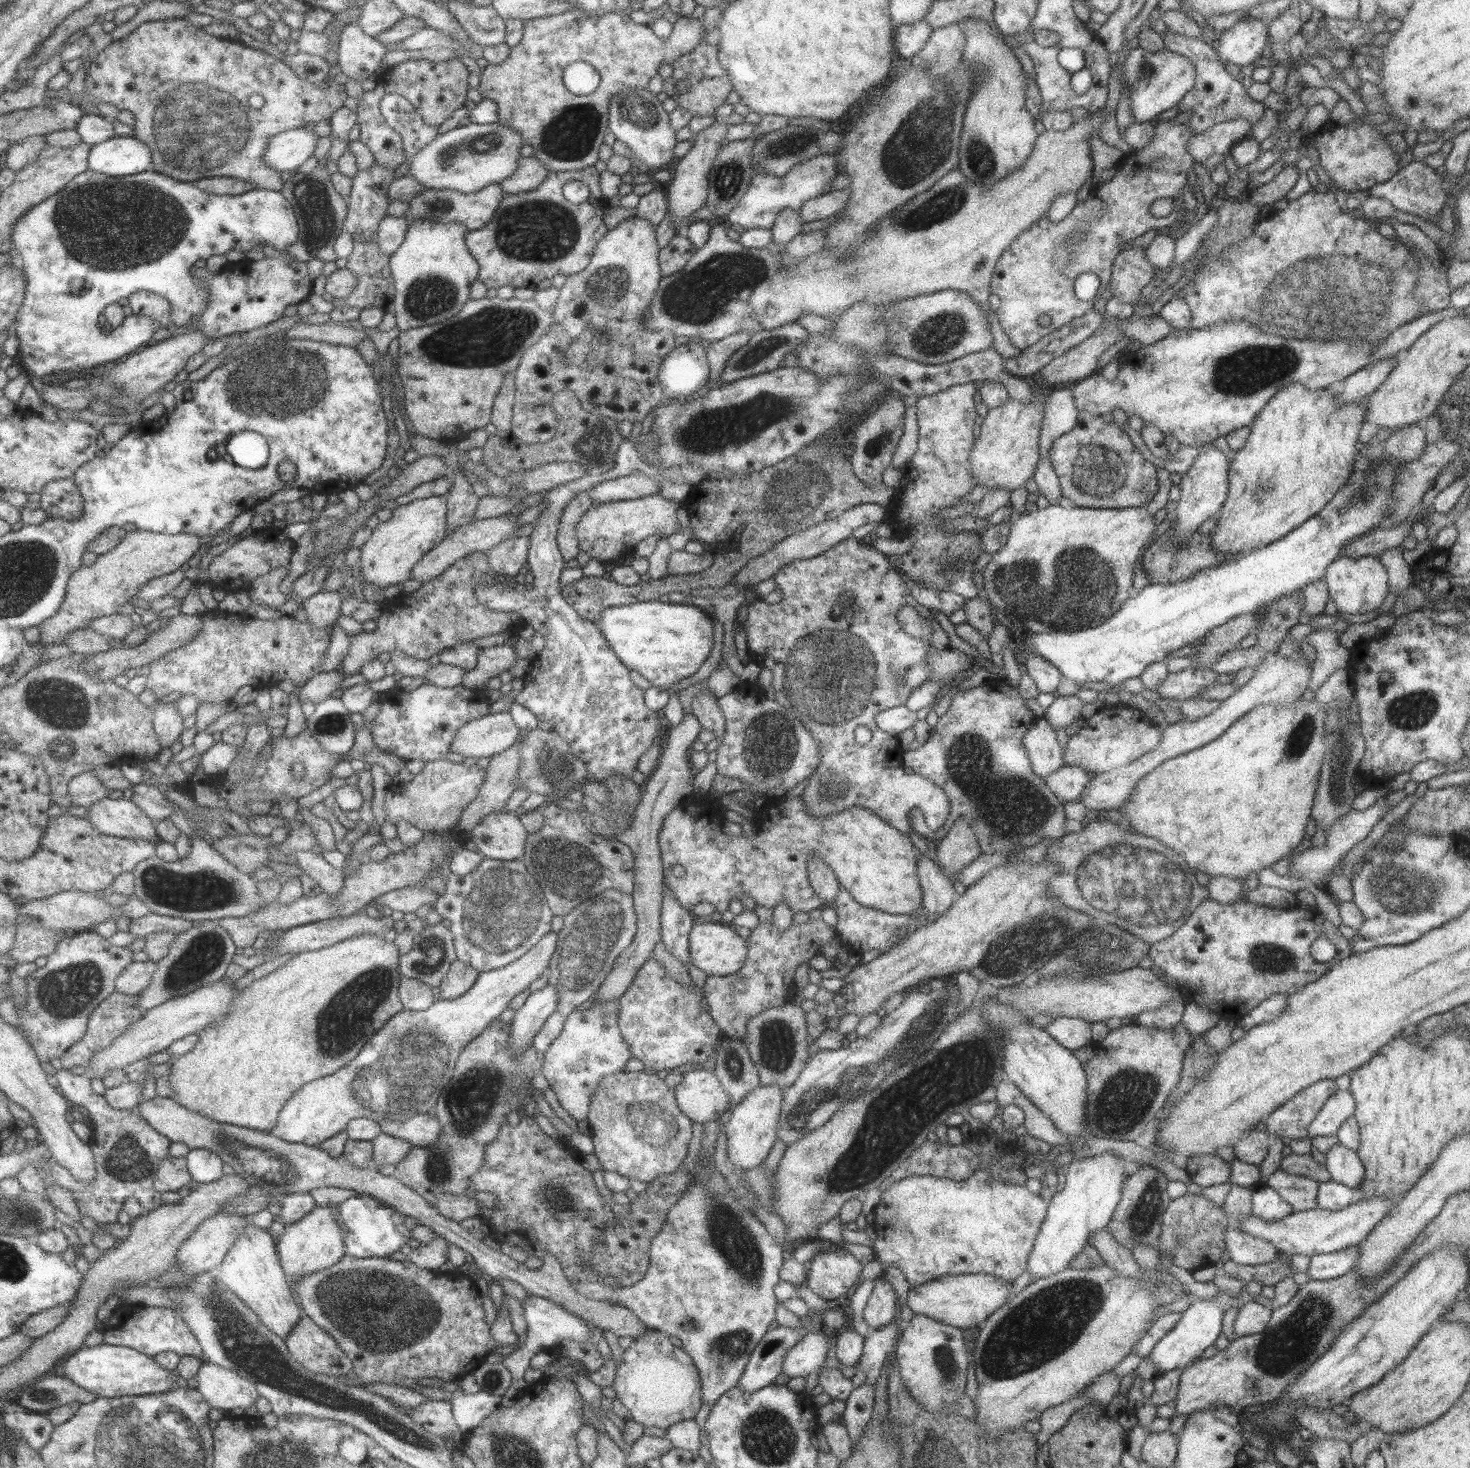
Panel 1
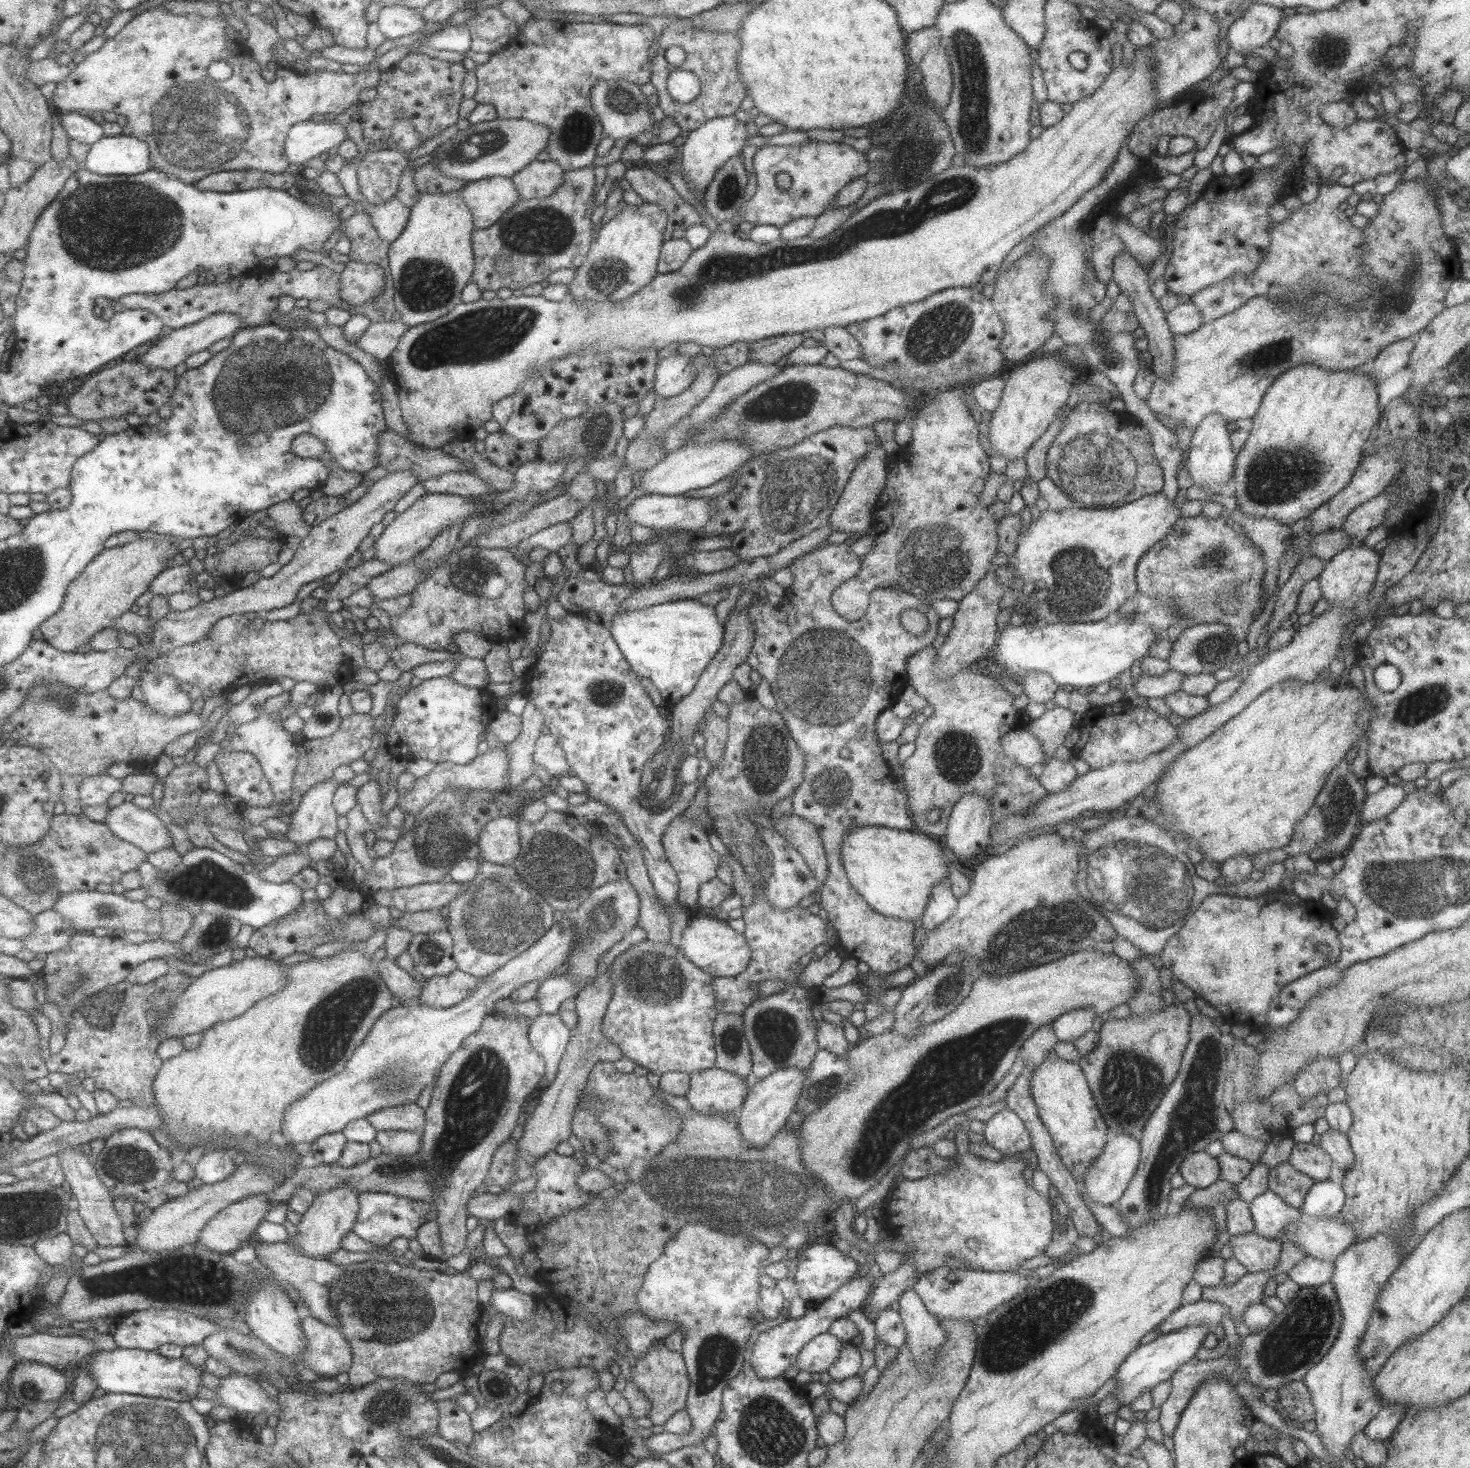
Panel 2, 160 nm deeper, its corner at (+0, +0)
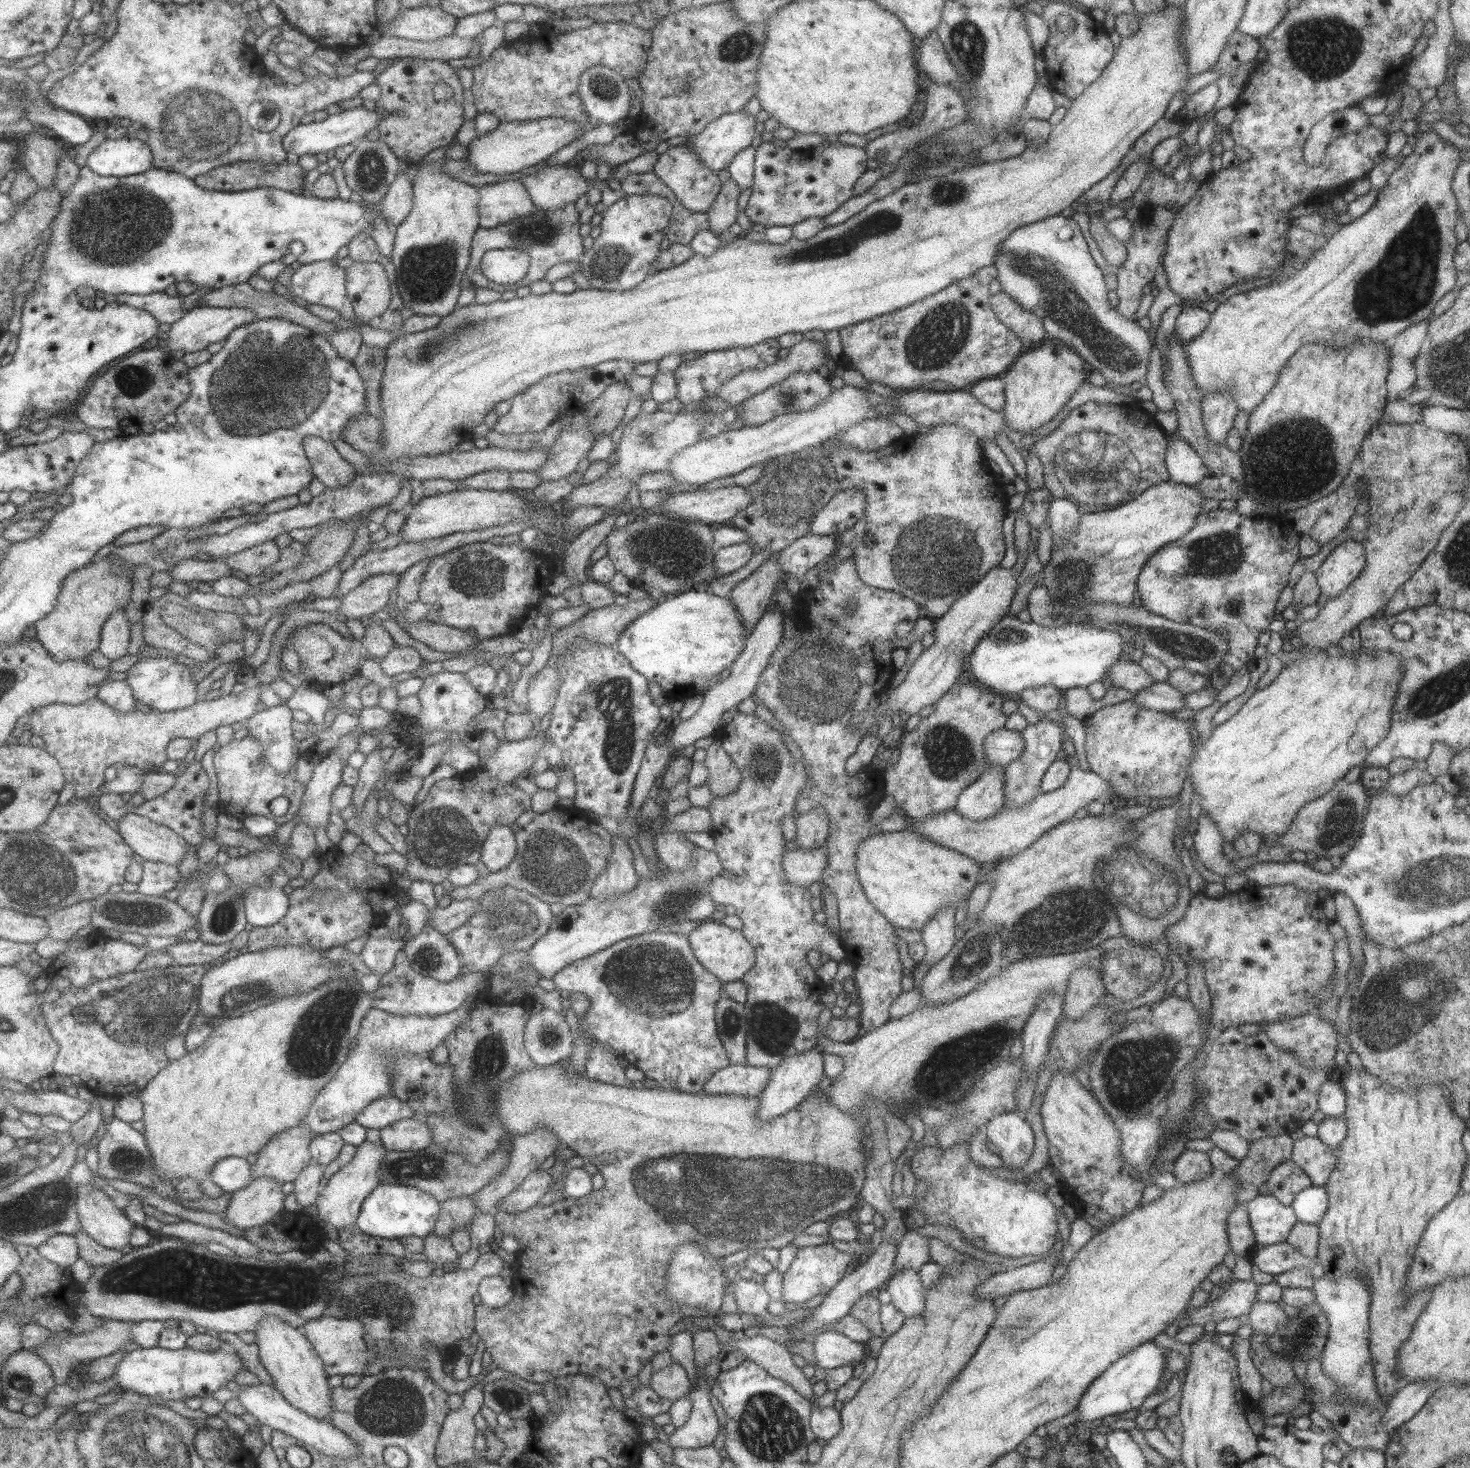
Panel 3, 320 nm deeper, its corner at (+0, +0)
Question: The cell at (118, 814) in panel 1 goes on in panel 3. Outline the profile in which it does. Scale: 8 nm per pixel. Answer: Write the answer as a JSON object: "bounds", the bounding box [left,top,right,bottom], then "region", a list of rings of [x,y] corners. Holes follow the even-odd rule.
{"bounds":[118,814,192,864],"region":[[[128,814],[118,823],[119,832],[134,849],[138,859],[155,860],[165,864],[180,864],[188,857],[192,845],[173,829],[139,816]]]}

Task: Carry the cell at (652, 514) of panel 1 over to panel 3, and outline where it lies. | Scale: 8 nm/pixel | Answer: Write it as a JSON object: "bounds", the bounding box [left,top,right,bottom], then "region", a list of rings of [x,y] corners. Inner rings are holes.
{"bounds":[649,486,751,526],"region":[[[727,486],[715,490],[693,490],[666,496],[665,501],[649,512],[663,512],[682,519],[699,521],[710,526],[731,520],[735,513],[751,503],[747,487]]]}

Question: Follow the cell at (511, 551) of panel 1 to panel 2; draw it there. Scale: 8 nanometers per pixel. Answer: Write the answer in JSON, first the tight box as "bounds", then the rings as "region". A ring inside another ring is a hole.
{"bounds":[515,522,572,552],"region":[[[570,522],[553,524],[528,536],[519,542],[515,548],[529,552],[533,548],[545,548],[549,551],[559,550],[564,544],[572,541]]]}

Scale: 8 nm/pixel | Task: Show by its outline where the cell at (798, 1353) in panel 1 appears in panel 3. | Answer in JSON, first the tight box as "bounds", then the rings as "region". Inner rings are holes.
{"bounds":[812,1330,867,1370],"region":[[[833,1330],[823,1331],[812,1341],[815,1363],[825,1370],[864,1362],[867,1345],[858,1343]]]}

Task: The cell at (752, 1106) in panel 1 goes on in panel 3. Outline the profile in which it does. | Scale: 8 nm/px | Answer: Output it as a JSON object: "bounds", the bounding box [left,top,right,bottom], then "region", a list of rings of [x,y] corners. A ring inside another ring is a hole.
{"bounds":[756,1048,824,1121],"region":[[[815,1048],[801,1051],[784,1058],[775,1068],[771,1069],[769,1080],[759,1094],[760,1105],[756,1117],[760,1121],[766,1121],[781,1113],[789,1112],[817,1086],[820,1079],[824,1077],[822,1053]]]}

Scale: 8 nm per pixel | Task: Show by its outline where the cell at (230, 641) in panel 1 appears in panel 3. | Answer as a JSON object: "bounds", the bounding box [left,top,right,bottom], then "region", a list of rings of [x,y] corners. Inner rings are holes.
{"bounds":[285,623,369,686],"region":[[[310,623],[299,627],[292,634],[293,637],[289,638],[285,645],[289,643],[293,645],[306,680],[316,685],[326,686],[345,681],[357,674],[364,659],[369,659],[368,652],[362,647],[359,640],[344,638],[321,623]]]}

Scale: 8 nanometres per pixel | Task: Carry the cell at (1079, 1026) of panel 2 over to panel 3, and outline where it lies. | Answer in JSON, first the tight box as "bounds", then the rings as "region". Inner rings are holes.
{"bounds":[1062,965,1107,1019],"region":[[[1083,965],[1072,973],[1062,994],[1062,1007],[1066,1017],[1076,1019],[1087,1009],[1093,1008],[1107,992],[1097,969]]]}

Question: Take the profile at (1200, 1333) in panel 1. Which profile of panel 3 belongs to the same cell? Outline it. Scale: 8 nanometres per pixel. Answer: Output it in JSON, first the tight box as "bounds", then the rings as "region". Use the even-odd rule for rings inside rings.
{"bounds":[1074,1341,1169,1423],"region":[[[1152,1341],[1145,1342],[1110,1364],[1087,1385],[1086,1391],[1079,1397],[1074,1408],[1077,1410],[1076,1420],[1082,1423],[1091,1422],[1111,1414],[1137,1409],[1154,1392],[1158,1380],[1167,1375],[1164,1368],[1164,1354],[1167,1349],[1169,1348],[1157,1347]]]}

